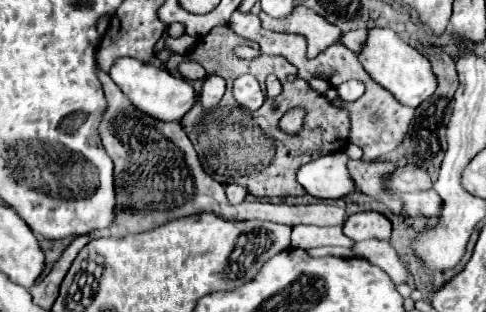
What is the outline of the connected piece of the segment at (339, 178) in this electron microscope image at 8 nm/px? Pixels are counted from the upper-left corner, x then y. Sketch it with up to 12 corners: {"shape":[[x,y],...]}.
{"shape":[[347,153],[303,165],[297,181],[317,199],[355,191]]}

